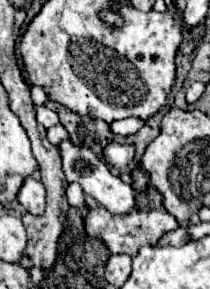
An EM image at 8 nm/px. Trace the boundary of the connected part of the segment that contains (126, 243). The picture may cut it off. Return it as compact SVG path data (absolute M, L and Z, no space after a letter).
M103 206L95 208L89 212L89 216L85 218L85 230L89 236L93 238L101 238L111 254L129 254L135 256L137 250L141 246L155 246L157 240L165 234L179 228L177 220L173 216L169 216L169 212L165 212L165 208L159 210L133 210L129 214L123 216L115 216L109 210L105 210Z

